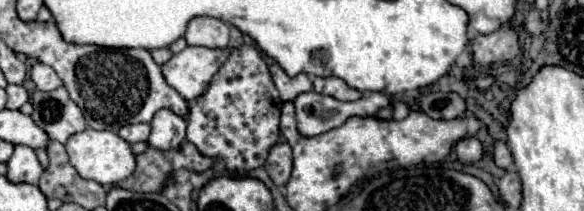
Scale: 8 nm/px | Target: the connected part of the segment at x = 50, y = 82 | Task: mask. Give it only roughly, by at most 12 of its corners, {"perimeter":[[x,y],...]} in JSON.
{"perimeter":[[40,62],[32,66],[30,76],[38,90],[50,92],[62,86],[50,66]]}

